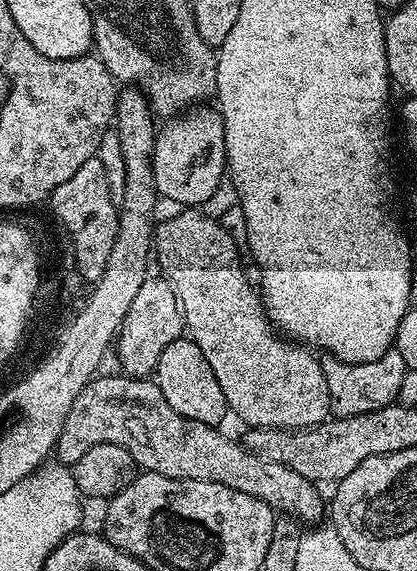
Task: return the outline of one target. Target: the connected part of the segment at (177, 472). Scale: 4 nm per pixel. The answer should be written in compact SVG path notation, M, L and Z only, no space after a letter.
M124 373L105 374L98 374L80 391L71 405L71 413L67 413L67 421L59 433L55 448L56 458L61 458L58 460L62 464L75 464L79 461L79 457L83 457L83 453L87 453L87 449L100 443L110 443L127 449L134 464L142 472L159 473L172 479L194 479L227 485L231 489L239 489L239 493L247 493L251 497L263 500L274 512L292 517L302 525L317 525L324 520L321 519L324 515L326 518L327 499L317 492L320 491L318 484L312 483L307 477L299 477L299 473L295 473L295 470L288 468L287 465L269 461L246 450L241 441L236 438L228 439L217 427L207 425L203 421L191 421L175 413L175 409L167 405L167 397L163 397L159 385L152 378L135 379Z

